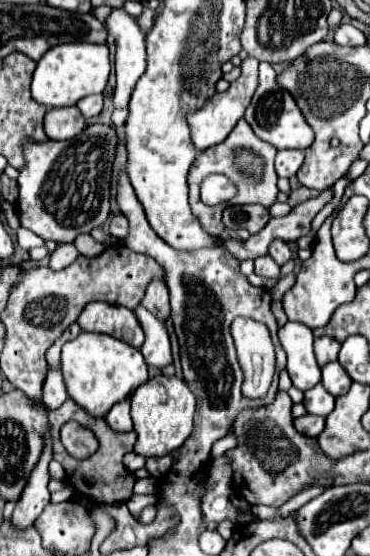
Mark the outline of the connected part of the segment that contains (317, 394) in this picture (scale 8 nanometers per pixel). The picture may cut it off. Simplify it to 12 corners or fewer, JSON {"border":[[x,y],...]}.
{"border":[[322,383],[304,391],[310,415],[326,417],[334,409],[334,397]]}

